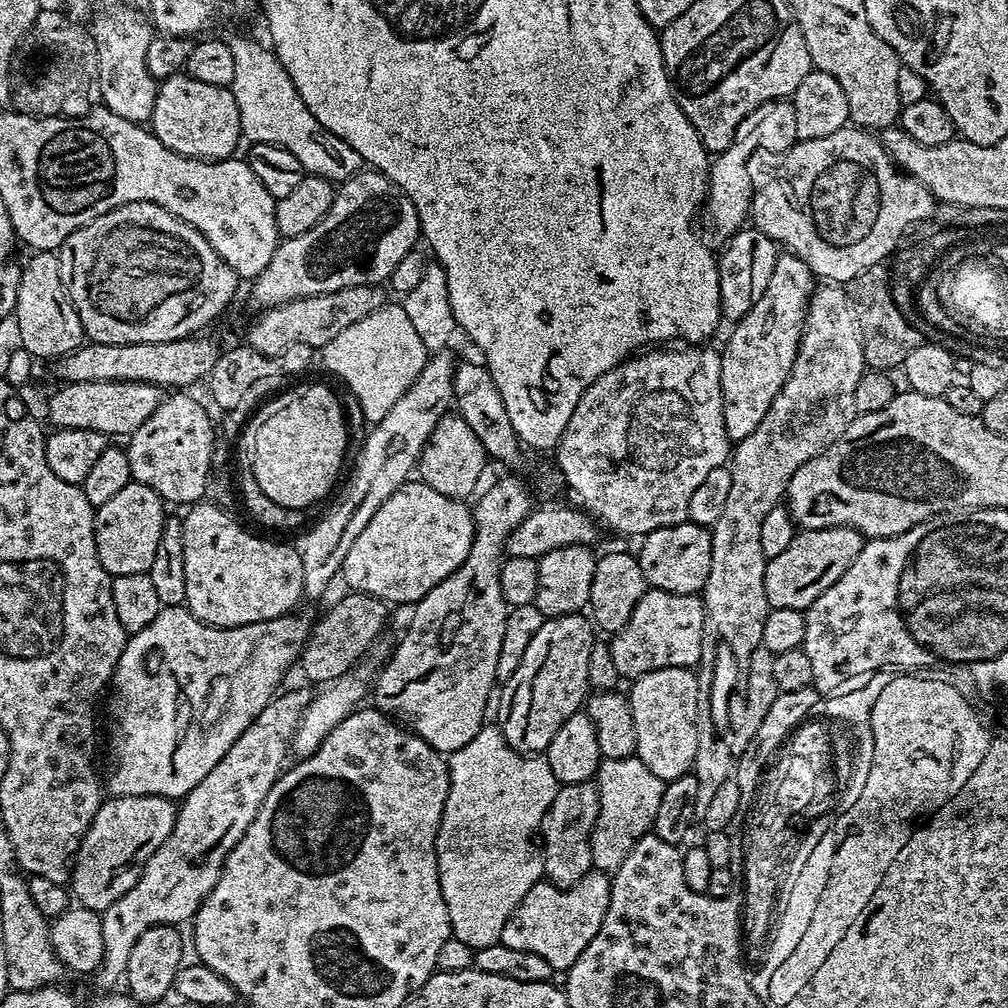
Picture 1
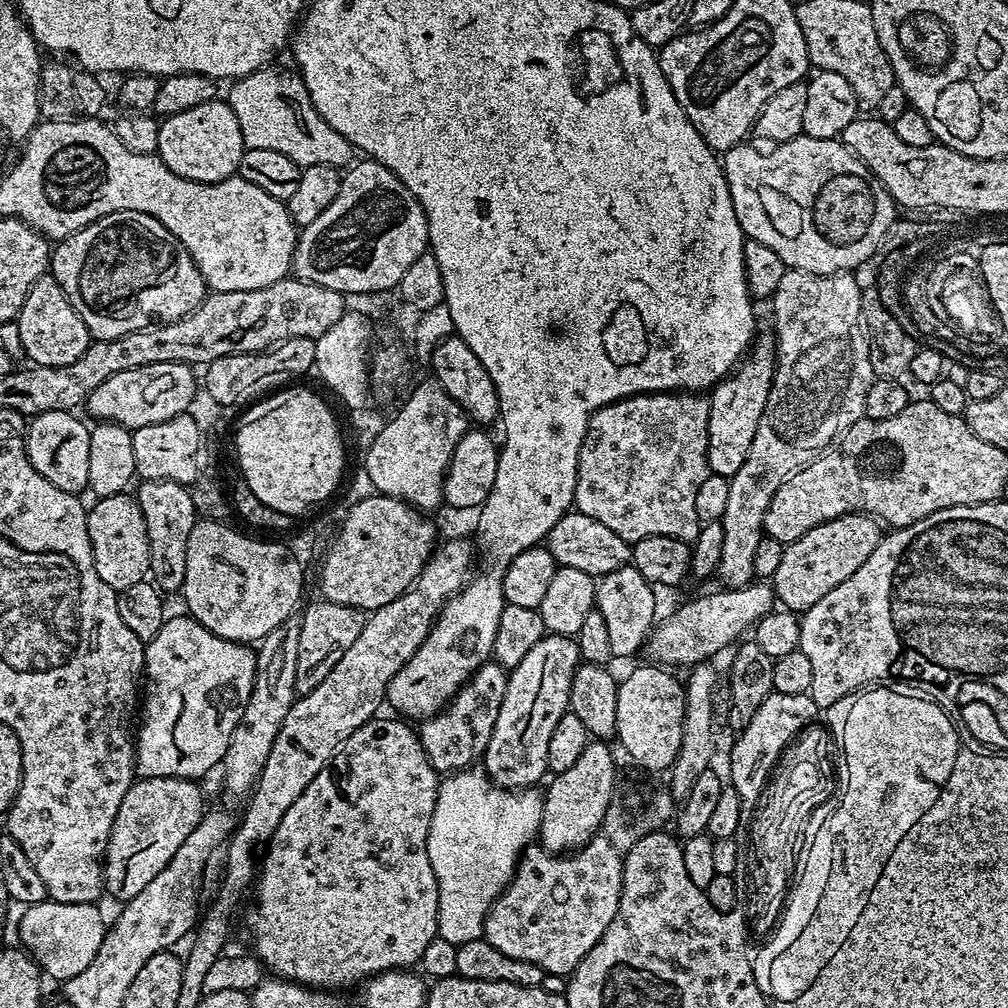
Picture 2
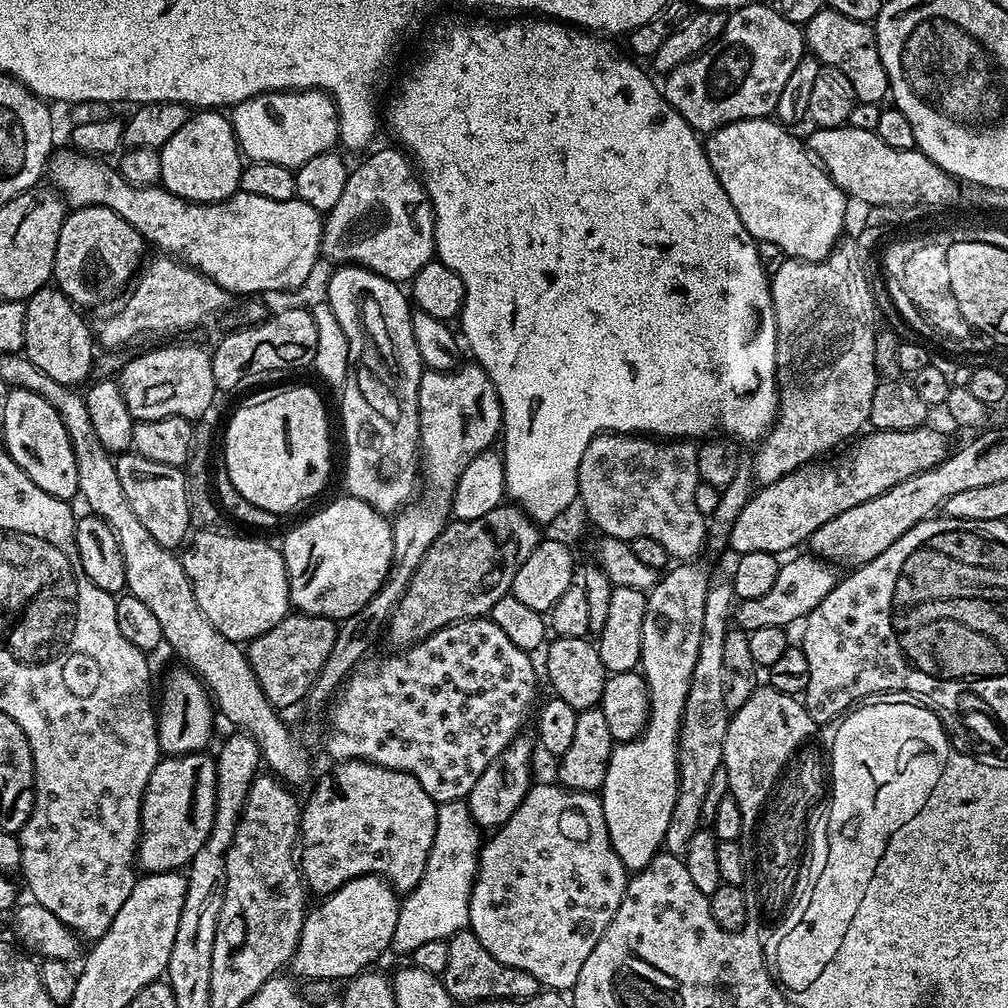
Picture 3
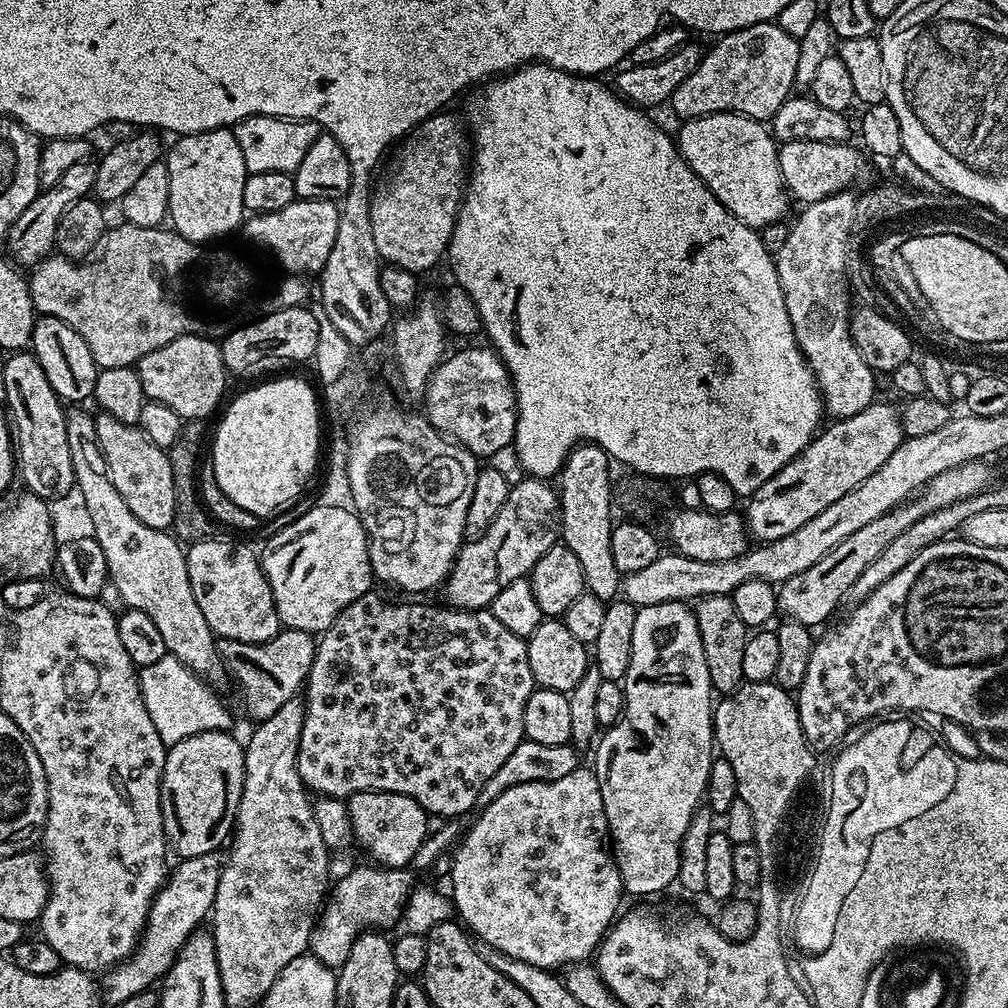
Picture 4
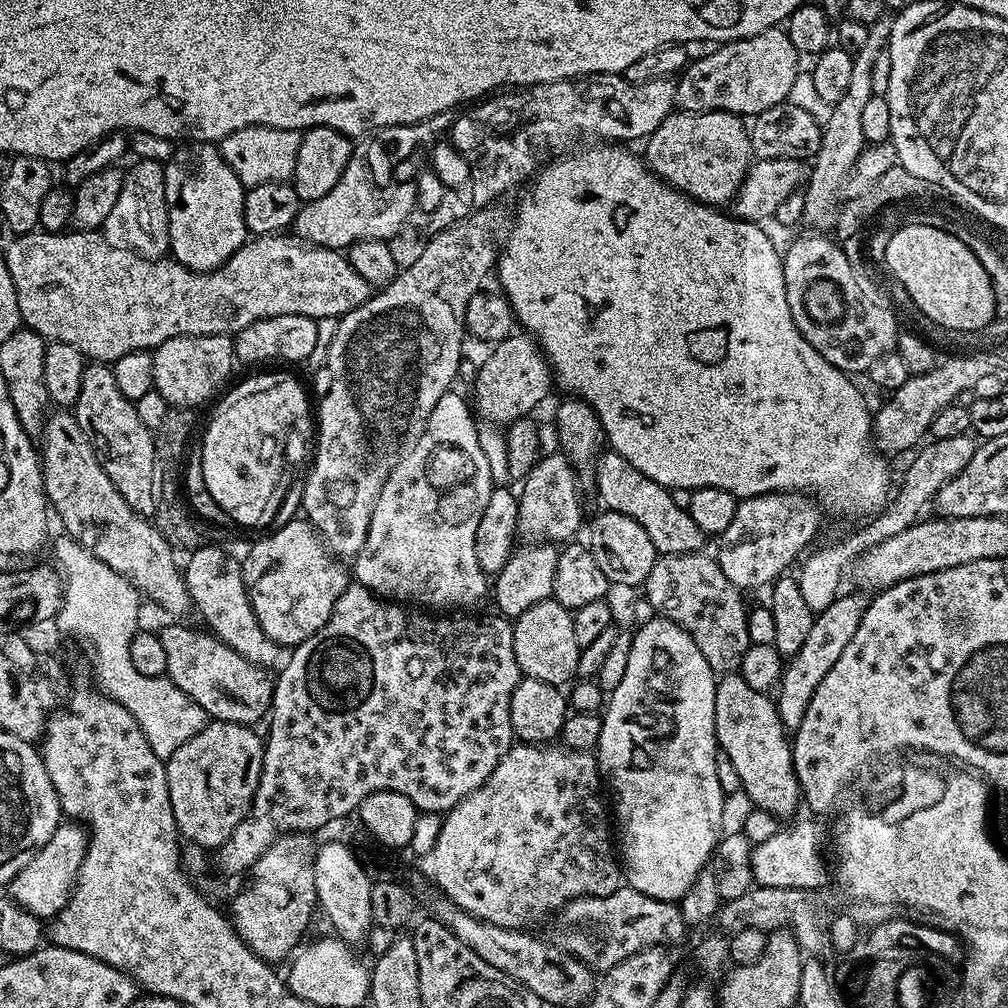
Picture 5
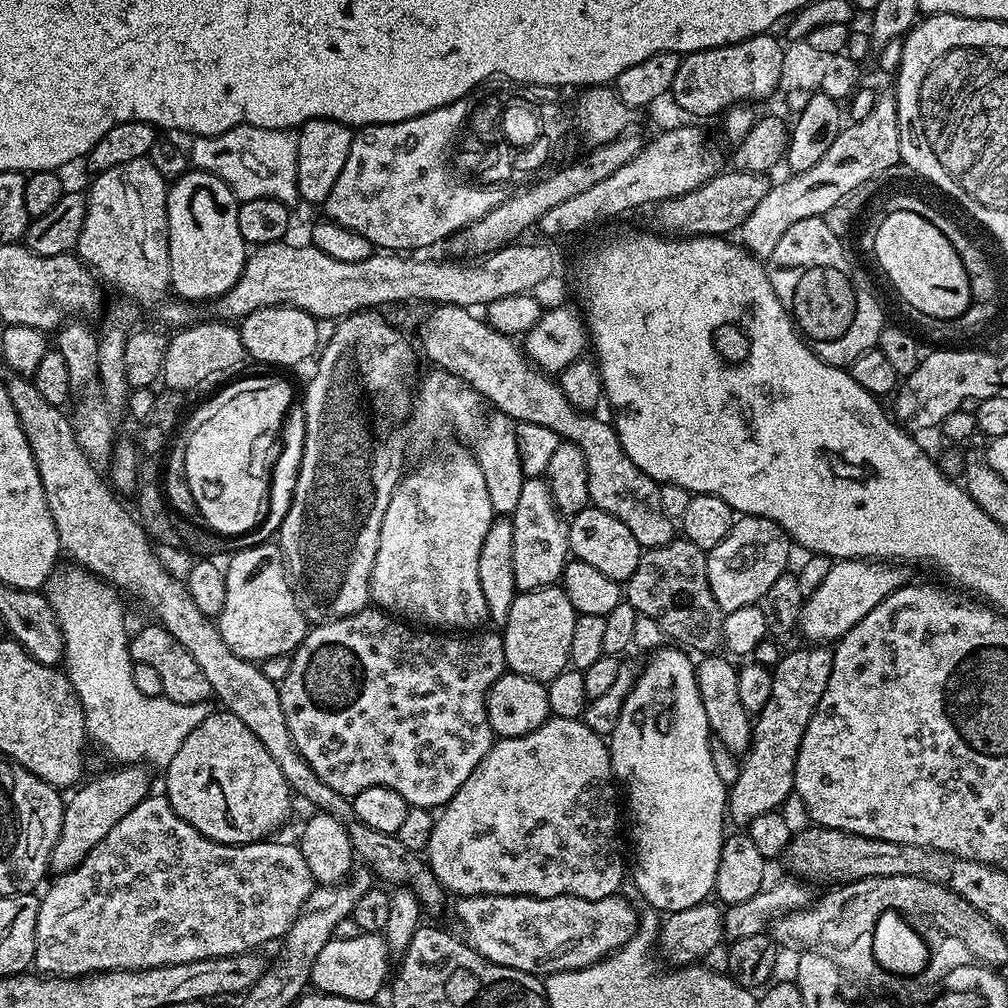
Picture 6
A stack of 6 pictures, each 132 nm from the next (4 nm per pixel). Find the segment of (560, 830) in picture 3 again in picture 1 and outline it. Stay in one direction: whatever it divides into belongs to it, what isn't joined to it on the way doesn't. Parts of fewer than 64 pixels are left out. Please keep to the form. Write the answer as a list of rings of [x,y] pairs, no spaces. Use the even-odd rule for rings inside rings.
[[[599,870],[587,872],[574,886],[559,888],[547,882],[530,886],[526,898],[518,902],[514,914],[506,922],[500,943],[514,950],[530,950],[550,962],[554,970],[567,970],[578,962],[582,950],[590,946],[590,938],[598,934],[606,906],[610,906],[612,882],[609,873]]]

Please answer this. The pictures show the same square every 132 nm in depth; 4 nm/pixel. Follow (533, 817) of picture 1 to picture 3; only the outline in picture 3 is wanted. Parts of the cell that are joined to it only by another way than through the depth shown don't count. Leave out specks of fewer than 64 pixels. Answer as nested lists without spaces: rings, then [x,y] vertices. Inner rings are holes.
[[[455,800],[436,809],[436,833],[426,870],[413,892],[403,897],[394,928],[391,951],[406,957],[424,942],[447,941],[455,932],[468,928],[470,894],[476,881],[482,832],[468,812],[467,803]]]

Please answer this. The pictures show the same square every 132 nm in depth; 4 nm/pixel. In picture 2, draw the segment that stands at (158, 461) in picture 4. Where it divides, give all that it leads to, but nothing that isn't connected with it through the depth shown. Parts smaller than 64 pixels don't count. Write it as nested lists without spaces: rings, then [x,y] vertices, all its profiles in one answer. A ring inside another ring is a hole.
[[[146,480],[134,492],[138,506],[142,506],[142,518],[146,518],[146,538],[150,538],[150,576],[161,593],[179,593],[186,578],[186,542],[190,542],[190,530],[197,522],[196,507],[191,491],[185,485],[169,480]]]

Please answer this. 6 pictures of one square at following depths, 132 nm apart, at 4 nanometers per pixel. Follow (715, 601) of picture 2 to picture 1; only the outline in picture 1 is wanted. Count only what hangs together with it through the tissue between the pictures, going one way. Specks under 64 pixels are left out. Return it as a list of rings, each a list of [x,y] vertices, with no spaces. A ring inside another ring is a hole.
[[[649,588],[642,594],[638,606],[634,606],[634,614],[630,614],[626,626],[611,637],[614,666],[618,666],[618,674],[621,678],[634,681],[654,670],[699,665],[705,619],[704,602],[699,595],[683,596]]]

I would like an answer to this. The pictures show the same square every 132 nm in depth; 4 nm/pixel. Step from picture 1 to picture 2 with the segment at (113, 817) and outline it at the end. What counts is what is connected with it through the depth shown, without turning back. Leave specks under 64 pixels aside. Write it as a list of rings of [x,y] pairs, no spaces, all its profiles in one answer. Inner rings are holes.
[[[173,776],[133,779],[126,798],[122,798],[122,806],[118,806],[104,851],[103,891],[107,895],[109,892],[119,902],[133,900],[166,870],[170,858],[178,854],[178,846],[190,838],[190,830],[204,817],[206,805],[200,786],[197,781]]]

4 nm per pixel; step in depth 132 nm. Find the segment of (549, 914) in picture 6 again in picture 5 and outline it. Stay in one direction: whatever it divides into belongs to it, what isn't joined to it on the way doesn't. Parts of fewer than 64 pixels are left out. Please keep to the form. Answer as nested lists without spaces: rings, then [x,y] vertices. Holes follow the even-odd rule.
[[[621,886],[605,896],[580,896],[579,899],[564,905],[551,921],[553,924],[550,940],[562,951],[569,952],[575,960],[581,960],[587,968],[603,974],[609,968],[618,966],[618,962],[630,958],[630,954],[638,954],[644,948],[655,948],[660,944],[660,934],[670,924],[670,910],[666,918],[660,918],[658,914],[658,902],[654,902],[654,898],[633,888]]]

